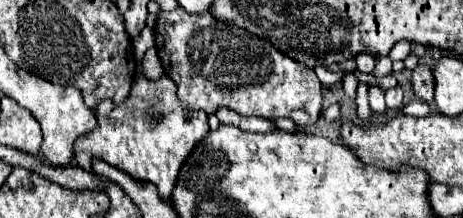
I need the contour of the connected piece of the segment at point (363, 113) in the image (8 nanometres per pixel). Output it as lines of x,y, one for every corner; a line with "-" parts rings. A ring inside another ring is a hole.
359,84
359,88
357,88
357,116
361,122
373,120
373,112
371,112
369,100
367,100
367,88
369,88
369,84

